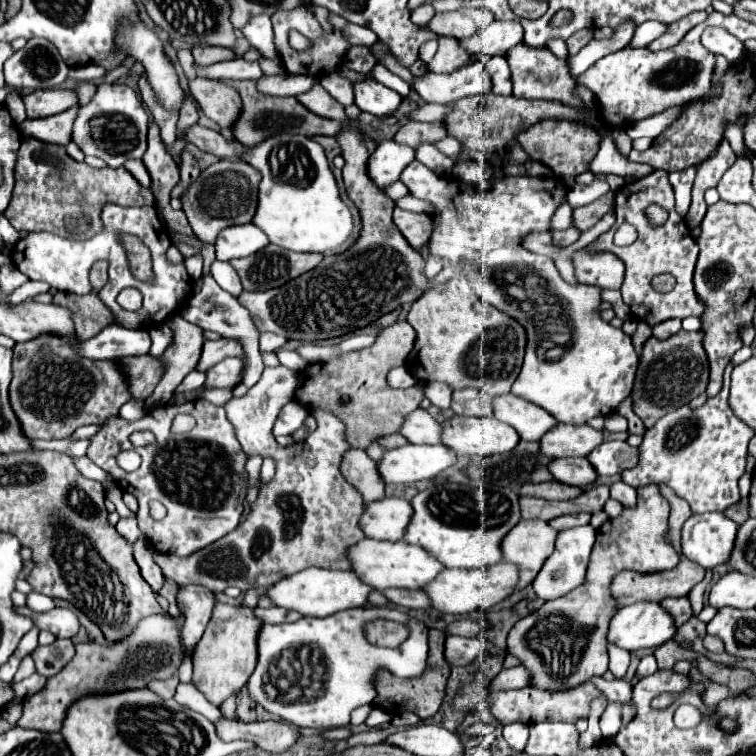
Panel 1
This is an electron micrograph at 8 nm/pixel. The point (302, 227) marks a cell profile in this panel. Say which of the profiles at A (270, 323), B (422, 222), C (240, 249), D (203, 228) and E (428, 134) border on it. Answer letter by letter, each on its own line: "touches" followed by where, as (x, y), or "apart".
A: touches (332, 252)
B: apart
C: touches (261, 230)
D: touches (258, 184)
E: apart

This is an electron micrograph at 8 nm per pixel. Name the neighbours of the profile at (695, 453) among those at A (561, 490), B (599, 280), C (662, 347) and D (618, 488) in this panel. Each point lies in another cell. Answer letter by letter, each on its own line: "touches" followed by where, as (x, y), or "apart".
A: apart
B: apart
C: touches (667, 413)
D: touches (628, 484)

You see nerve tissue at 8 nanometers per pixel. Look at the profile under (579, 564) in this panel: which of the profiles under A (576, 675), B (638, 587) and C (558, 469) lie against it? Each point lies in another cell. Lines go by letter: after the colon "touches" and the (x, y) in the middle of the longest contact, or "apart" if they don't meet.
A: touches (583, 579)
B: apart
C: apart

